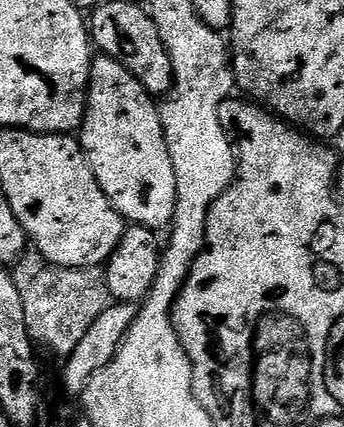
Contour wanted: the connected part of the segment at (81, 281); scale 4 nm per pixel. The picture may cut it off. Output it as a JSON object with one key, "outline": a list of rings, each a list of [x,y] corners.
{"outline":[[[48,266],[25,287],[24,320],[29,326],[29,337],[34,344],[51,349],[60,357],[67,357],[83,339],[100,313],[111,305],[112,295],[107,289],[102,268],[72,268]]]}

